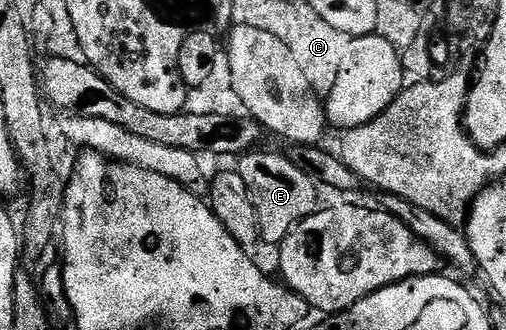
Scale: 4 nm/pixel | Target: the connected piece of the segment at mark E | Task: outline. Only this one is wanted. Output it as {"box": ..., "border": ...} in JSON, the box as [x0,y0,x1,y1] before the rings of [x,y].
{"box":[236,148,319,244],"border":[[[258,148],[237,159],[236,171],[243,178],[250,194],[252,204],[255,206],[256,216],[259,218],[259,239],[263,243],[274,242],[281,244],[283,240],[305,218],[319,209],[319,187],[292,164],[292,160],[285,154],[273,154],[267,148]]]}

